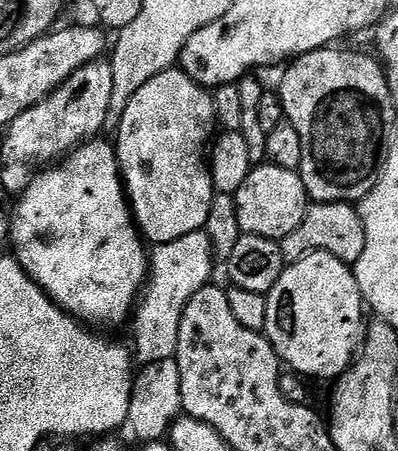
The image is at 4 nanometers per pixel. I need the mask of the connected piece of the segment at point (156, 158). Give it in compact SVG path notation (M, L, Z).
M179 67L162 71L162 75L154 75L154 79L134 91L134 99L126 103L122 123L114 130L114 144L132 216L136 218L136 227L145 242L153 246L174 243L182 239L182 235L190 235L207 226L208 216L212 213L212 200L218 197L212 185L210 161L206 156L214 137L212 129L216 128L212 93L190 79L190 75Z

